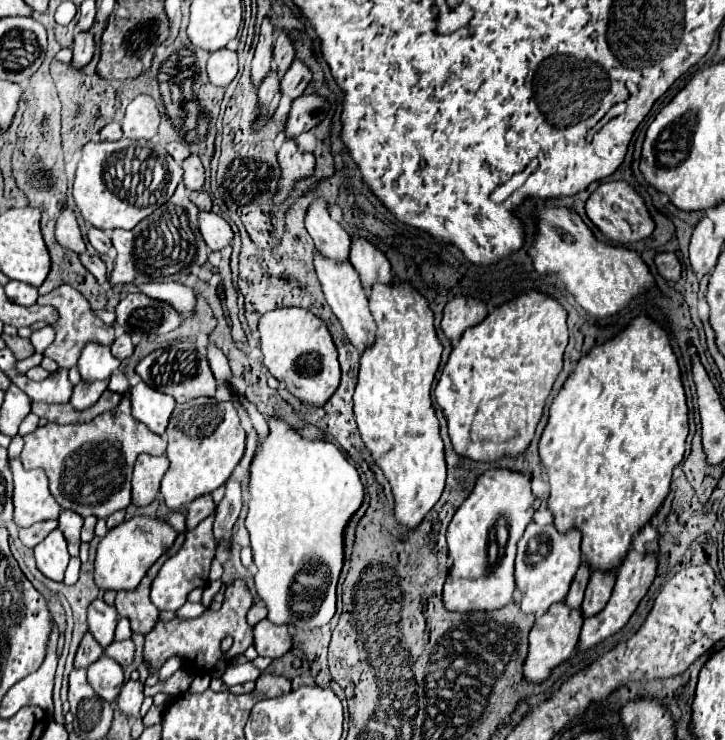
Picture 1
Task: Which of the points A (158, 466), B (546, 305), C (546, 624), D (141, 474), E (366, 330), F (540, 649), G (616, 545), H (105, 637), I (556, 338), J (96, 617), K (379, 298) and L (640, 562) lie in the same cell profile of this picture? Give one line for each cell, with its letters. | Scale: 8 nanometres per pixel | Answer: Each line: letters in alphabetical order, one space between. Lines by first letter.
A D
B I
C F
E
G
H J
K
L

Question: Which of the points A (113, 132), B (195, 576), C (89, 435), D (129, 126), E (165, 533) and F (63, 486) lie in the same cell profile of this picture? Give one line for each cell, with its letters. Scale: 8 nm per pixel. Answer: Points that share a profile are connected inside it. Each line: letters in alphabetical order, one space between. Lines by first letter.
A
B
C F
D
E

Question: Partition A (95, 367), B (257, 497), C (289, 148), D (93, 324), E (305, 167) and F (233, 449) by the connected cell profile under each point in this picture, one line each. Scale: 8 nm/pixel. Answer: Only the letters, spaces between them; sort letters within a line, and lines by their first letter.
A
B
C E
D
F

